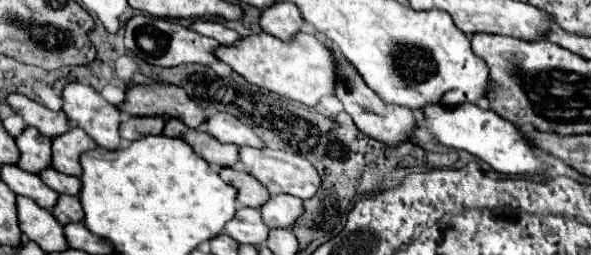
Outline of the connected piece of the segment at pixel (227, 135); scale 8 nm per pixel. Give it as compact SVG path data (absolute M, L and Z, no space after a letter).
M217 112L215 116L209 116L205 128L211 136L215 136L221 142L231 142L237 146L253 146L253 148L265 146L247 124L225 112Z

